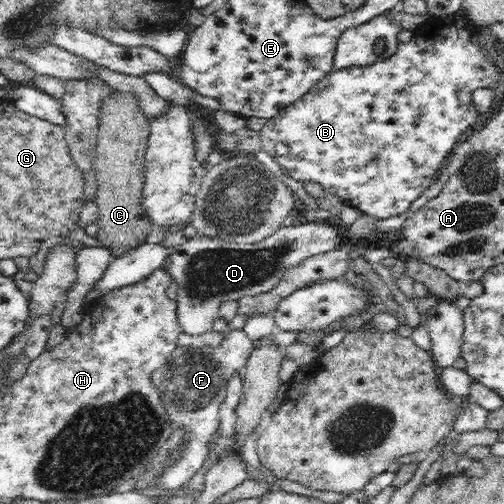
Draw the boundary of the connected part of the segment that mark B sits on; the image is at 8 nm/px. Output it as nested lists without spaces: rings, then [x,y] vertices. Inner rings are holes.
[[[462,10],[456,12],[455,15],[434,16],[434,18],[436,18],[436,28],[432,28],[430,35],[424,36],[422,28],[417,28],[420,29],[420,32],[414,30],[414,36],[408,42],[399,42],[396,52],[382,63],[379,62],[376,65],[366,67],[346,68],[340,71],[333,70],[323,80],[312,85],[312,88],[309,88],[304,96],[292,101],[290,104],[286,104],[272,118],[268,118],[261,131],[259,131],[262,150],[266,154],[273,156],[274,160],[280,164],[286,173],[286,176],[290,176],[292,180],[302,182],[302,186],[306,186],[308,182],[320,184],[327,193],[332,194],[332,196],[339,196],[346,204],[361,210],[362,213],[373,214],[387,219],[408,210],[412,206],[412,202],[433,183],[436,172],[440,170],[440,164],[450,158],[454,146],[456,148],[458,136],[466,132],[474,122],[478,122],[481,114],[476,109],[472,94],[478,88],[494,88],[502,78],[500,70],[490,59],[486,49],[480,46],[480,28],[484,28],[484,24],[480,24],[479,21],[476,21],[476,18],[468,16],[468,13],[464,13]],[[277,143],[286,145],[289,149],[288,154],[277,155],[275,153]]]

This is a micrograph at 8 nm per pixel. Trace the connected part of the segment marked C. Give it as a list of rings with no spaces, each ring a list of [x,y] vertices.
[[[113,85],[98,104],[99,129],[97,130],[97,146],[93,154],[94,178],[97,180],[95,199],[99,208],[99,217],[96,221],[99,226],[97,239],[102,245],[111,248],[115,256],[122,256],[128,250],[147,242],[147,236],[152,232],[151,224],[145,218],[140,208],[140,192],[144,184],[144,159],[147,152],[151,133],[151,121],[146,118],[138,93],[134,88],[119,88]]]

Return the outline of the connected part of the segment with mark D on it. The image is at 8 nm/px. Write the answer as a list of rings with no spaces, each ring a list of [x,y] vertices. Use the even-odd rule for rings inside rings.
[[[299,219],[296,224],[280,227],[272,236],[263,240],[262,244],[255,247],[240,245],[234,241],[220,240],[216,237],[192,237],[185,243],[177,246],[170,254],[171,265],[168,268],[172,278],[178,284],[177,315],[184,332],[197,336],[210,330],[212,320],[218,314],[218,304],[222,300],[237,299],[242,296],[256,295],[269,292],[284,278],[289,268],[297,267],[307,258],[315,254],[325,253],[340,248],[344,238],[338,228],[325,221],[308,221]]]

